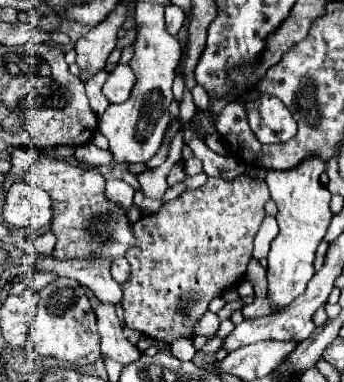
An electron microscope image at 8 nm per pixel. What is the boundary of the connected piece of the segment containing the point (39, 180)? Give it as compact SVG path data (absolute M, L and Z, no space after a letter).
M38 157L24 177L26 183L42 187L52 197L52 231L56 235L54 259L88 257L90 253L102 253L102 257L124 257L126 249L134 243L132 225L126 213L122 213L114 203L104 199L102 187L104 177L96 169L82 169L54 157Z

